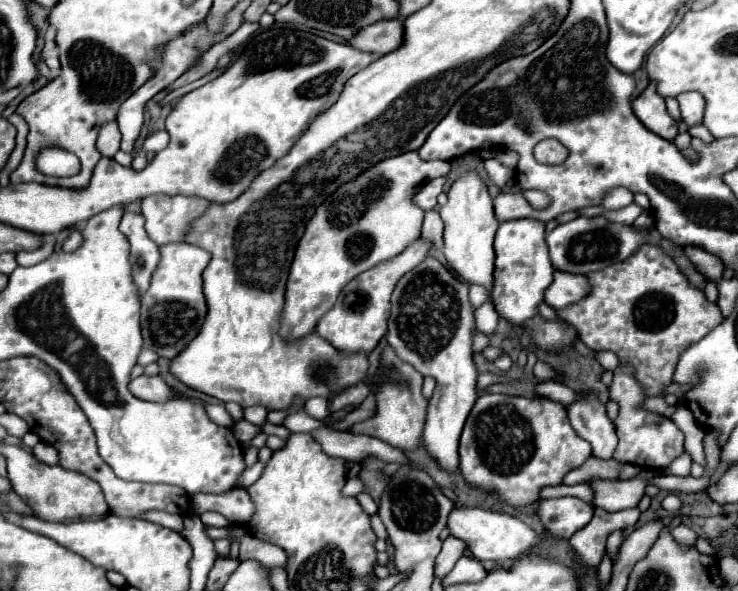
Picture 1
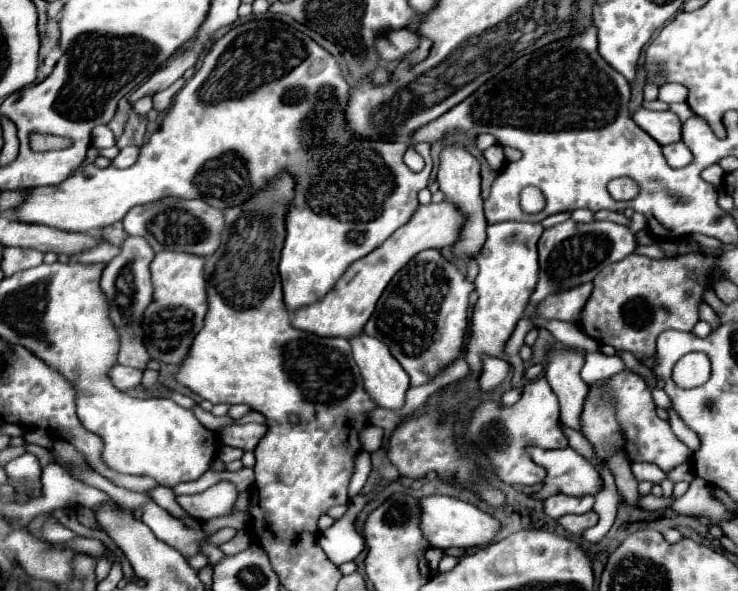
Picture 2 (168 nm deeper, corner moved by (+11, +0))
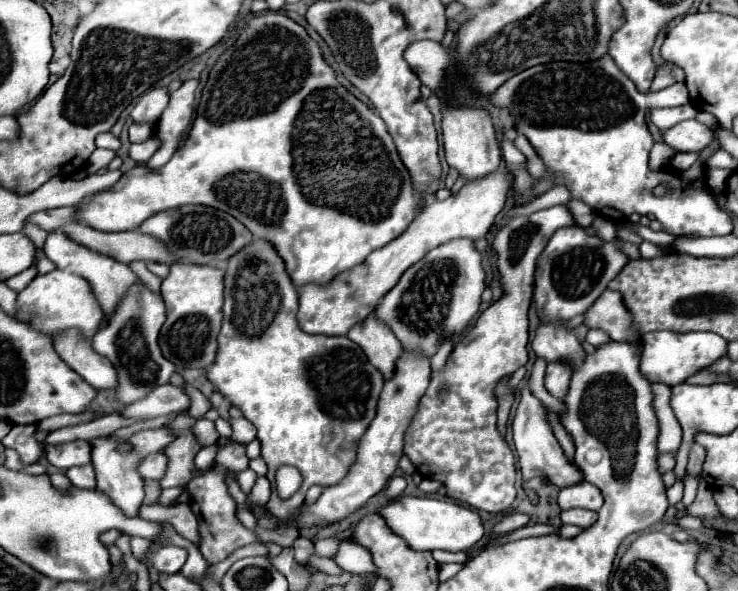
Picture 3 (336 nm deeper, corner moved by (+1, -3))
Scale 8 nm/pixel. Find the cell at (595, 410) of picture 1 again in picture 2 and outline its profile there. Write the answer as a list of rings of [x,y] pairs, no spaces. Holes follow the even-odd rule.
[[[551,350],[547,352],[545,366],[545,378],[561,404],[561,422],[575,430],[579,430],[579,416],[589,392],[589,386],[579,376],[583,360],[581,352]]]

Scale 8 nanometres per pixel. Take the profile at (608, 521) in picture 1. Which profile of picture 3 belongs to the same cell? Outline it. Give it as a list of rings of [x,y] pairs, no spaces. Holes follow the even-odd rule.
[[[569,509],[569,511],[561,511],[561,521],[563,525],[577,525],[581,529],[587,529],[597,521],[597,513],[587,509]]]

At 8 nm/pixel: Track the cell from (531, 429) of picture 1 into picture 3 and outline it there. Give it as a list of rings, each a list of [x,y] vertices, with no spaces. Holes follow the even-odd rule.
[[[551,363],[551,365],[547,365],[545,387],[559,401],[563,401],[567,397],[569,381],[571,381],[571,371],[567,371],[567,367],[563,367],[563,363]]]

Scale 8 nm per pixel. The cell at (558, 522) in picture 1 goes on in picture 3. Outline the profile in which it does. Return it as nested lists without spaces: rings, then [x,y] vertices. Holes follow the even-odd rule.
[[[583,481],[583,483],[575,485],[575,487],[565,487],[565,489],[561,489],[557,501],[559,501],[559,507],[561,507],[563,511],[575,509],[575,507],[599,511],[601,505],[603,505],[603,495],[601,495],[601,491],[599,491],[595,485]]]

